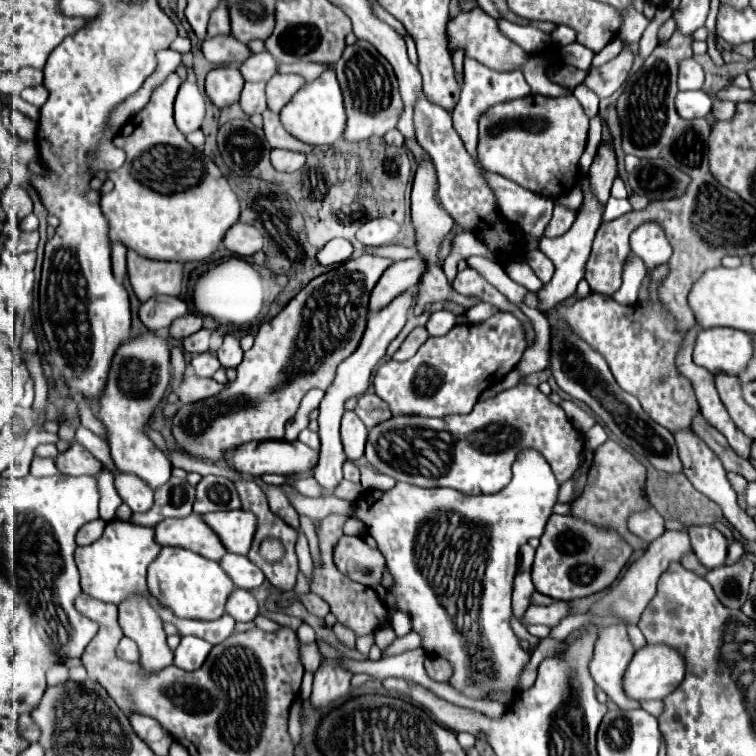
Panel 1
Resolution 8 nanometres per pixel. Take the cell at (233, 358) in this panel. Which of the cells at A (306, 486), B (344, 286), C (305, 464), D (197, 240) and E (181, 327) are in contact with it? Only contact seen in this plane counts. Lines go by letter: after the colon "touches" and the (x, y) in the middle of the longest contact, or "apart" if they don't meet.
A: apart
B: touches (241, 361)
C: apart
D: apart
E: apart

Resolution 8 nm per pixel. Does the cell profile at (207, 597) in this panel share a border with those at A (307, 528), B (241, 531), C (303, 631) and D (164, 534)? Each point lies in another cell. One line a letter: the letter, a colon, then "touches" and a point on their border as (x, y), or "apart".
A: apart
B: apart
C: apart
D: touches (192, 550)

